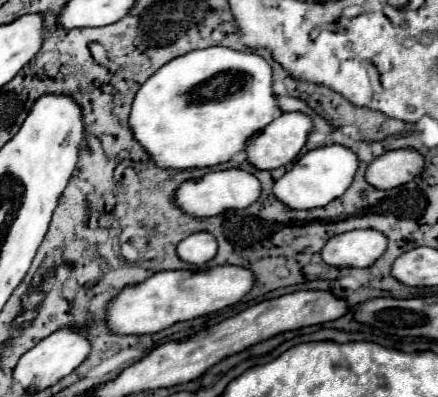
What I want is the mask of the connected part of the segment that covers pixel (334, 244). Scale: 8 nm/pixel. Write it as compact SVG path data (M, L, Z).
M351 230L333 236L321 256L327 264L343 268L343 266L357 266L367 268L371 266L383 252L387 250L387 236L379 230Z

